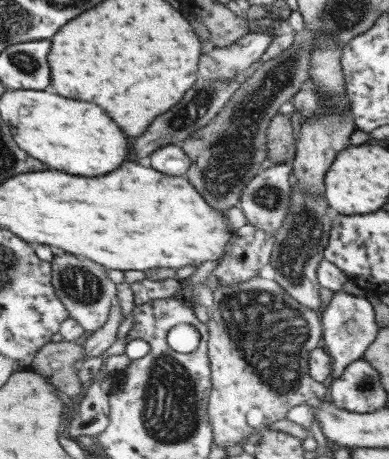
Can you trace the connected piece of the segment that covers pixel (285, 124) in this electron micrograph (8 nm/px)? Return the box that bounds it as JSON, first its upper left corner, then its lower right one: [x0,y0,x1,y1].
[268,114,298,164]

